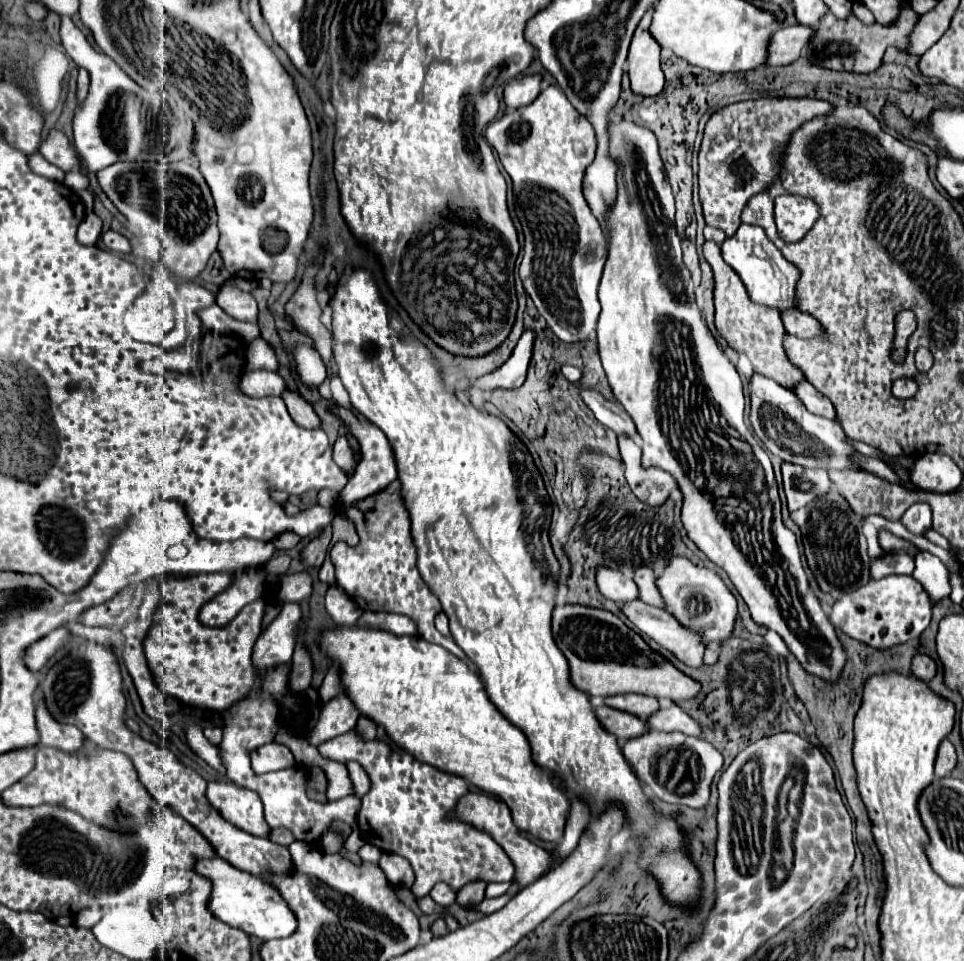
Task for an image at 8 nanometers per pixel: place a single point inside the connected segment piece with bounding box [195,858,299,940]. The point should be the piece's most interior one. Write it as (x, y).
(244, 901)

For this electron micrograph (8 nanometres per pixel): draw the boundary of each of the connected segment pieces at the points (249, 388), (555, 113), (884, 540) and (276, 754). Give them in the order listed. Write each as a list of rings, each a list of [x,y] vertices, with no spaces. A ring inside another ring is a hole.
[[[247,370],[241,376],[241,390],[247,396],[281,396],[285,392],[285,380],[279,372],[269,370]]]
[[[549,86],[527,108],[519,108],[513,114],[491,122],[487,126],[487,140],[497,150],[505,172],[513,180],[515,210],[525,236],[525,256],[519,266],[525,292],[533,298],[539,314],[547,320],[547,326],[563,342],[587,340],[595,332],[599,318],[597,286],[607,258],[607,236],[583,200],[583,172],[595,158],[597,148],[591,122],[575,112],[559,86]]]
[[[881,530],[881,532],[879,532],[879,544],[881,544],[883,552],[891,552],[891,550],[905,550],[907,554],[915,554],[915,550],[917,550],[913,544],[909,544],[909,542],[905,542],[903,538],[897,538],[897,536],[893,536],[893,534],[885,532],[885,530]]]
[[[269,742],[253,750],[251,762],[255,774],[267,774],[295,766],[295,758],[291,756],[291,750],[285,744],[277,744],[277,742]]]

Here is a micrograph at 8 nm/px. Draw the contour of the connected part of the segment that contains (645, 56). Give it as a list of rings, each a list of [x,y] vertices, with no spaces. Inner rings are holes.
[[[649,8],[643,16],[643,20],[639,22],[631,46],[629,46],[629,80],[631,80],[631,88],[633,92],[639,92],[643,96],[655,96],[663,90],[665,78],[659,66],[659,42],[655,42],[655,38],[649,32],[651,26],[651,16],[653,16],[655,8]]]

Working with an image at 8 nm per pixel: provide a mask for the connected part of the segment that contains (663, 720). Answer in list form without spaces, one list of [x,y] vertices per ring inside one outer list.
[[[671,704],[661,708],[659,712],[655,712],[653,716],[647,718],[647,724],[651,726],[651,730],[663,730],[663,732],[683,732],[687,736],[703,736],[703,728],[697,720],[693,720],[681,706]]]

